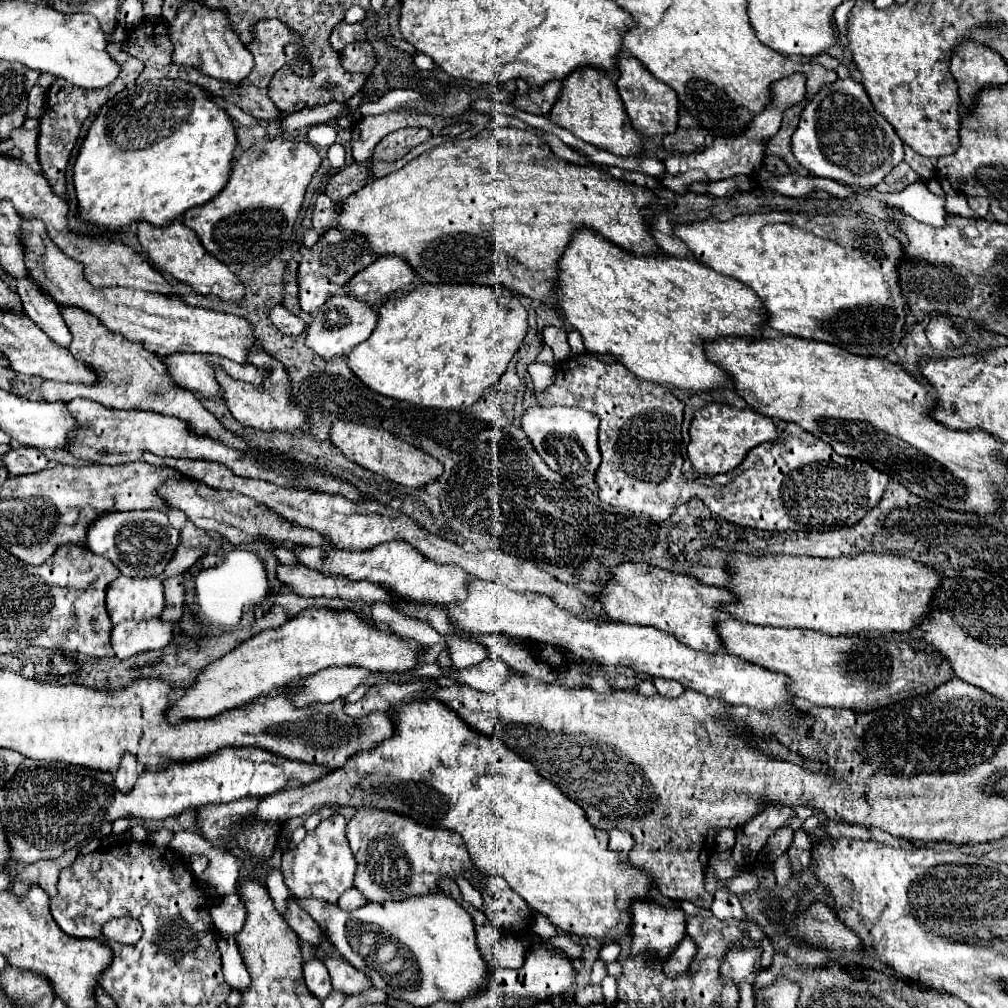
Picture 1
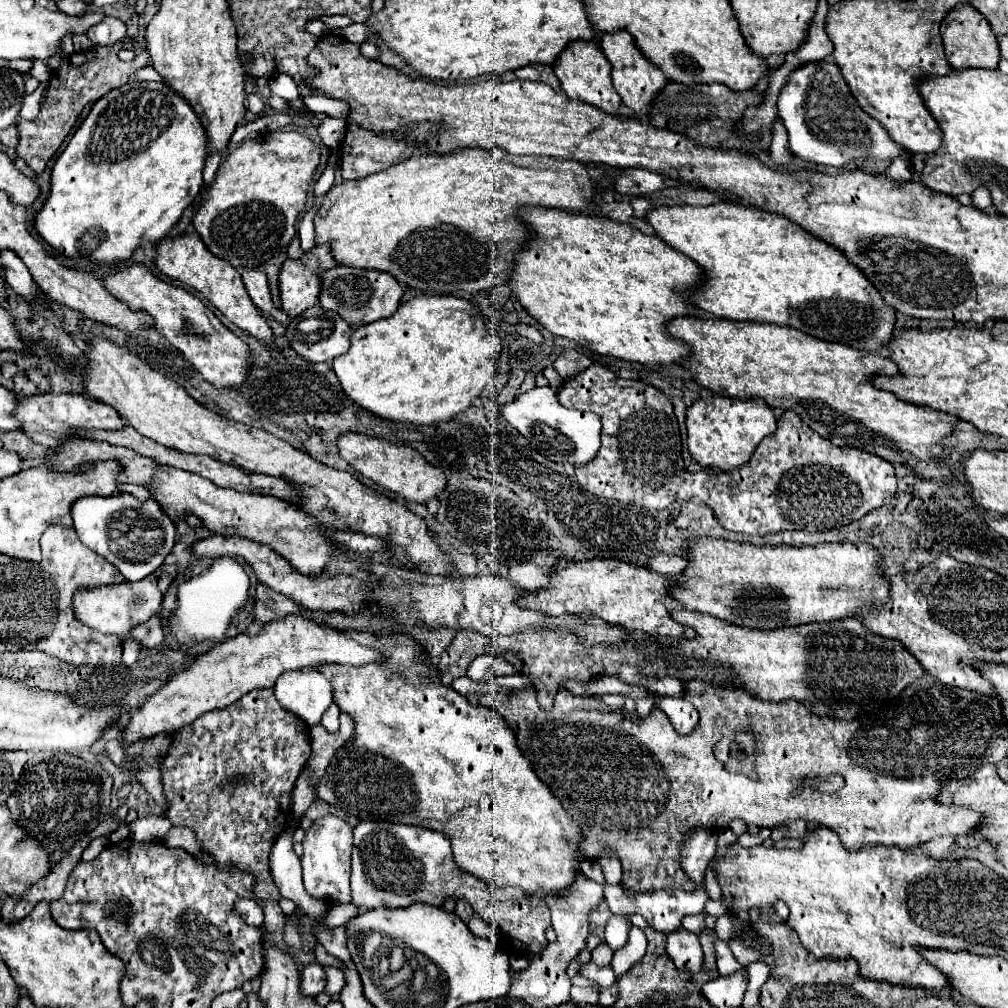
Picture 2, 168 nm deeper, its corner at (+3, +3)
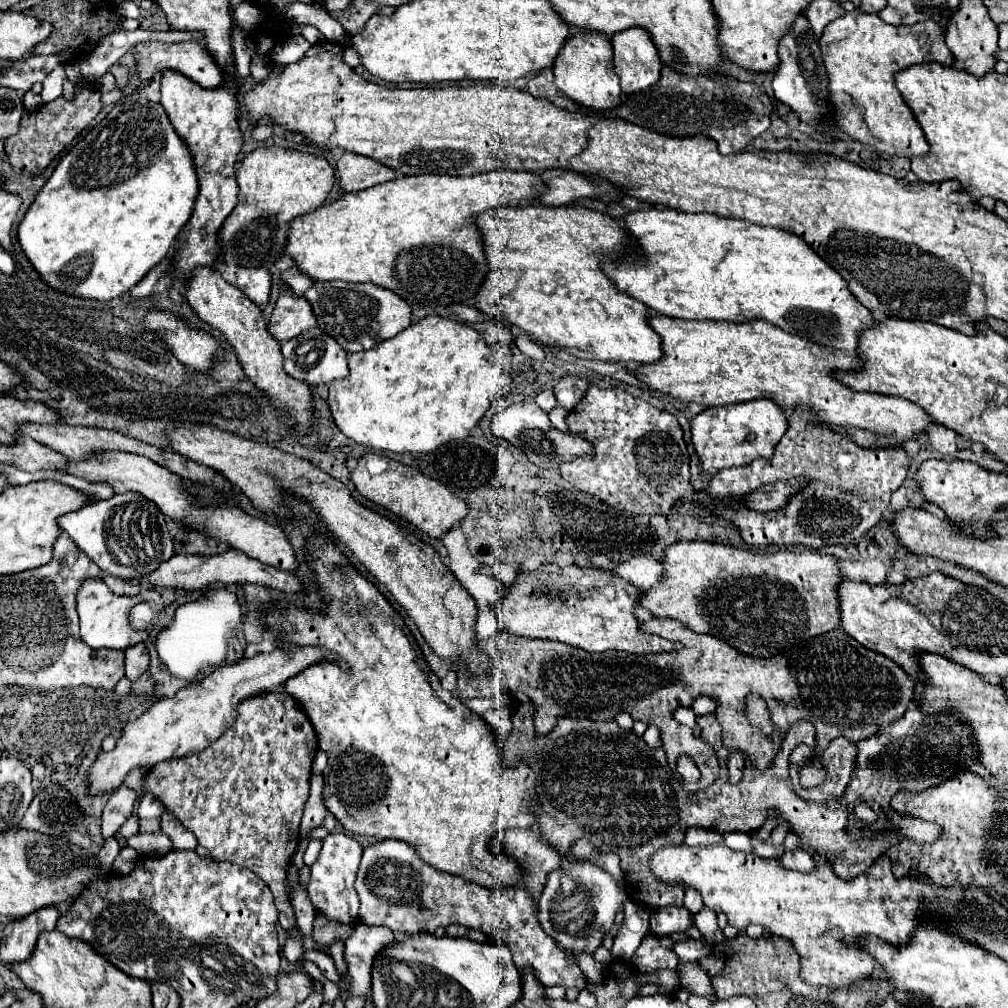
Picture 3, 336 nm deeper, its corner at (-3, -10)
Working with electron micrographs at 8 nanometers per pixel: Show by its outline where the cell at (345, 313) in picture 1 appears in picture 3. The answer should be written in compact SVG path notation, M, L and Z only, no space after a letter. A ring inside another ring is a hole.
M312 327L310 331L304 331L298 337L282 343L282 353L284 353L286 373L304 381L304 383L322 385L322 383L330 383L334 379L344 379L348 375L348 353L330 335L326 335L320 327ZM312 339L318 339L320 351L308 351L306 343Z

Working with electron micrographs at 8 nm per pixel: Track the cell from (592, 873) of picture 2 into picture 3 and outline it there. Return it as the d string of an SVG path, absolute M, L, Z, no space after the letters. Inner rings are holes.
M686 907L654 909L650 915L650 931L656 937L670 937L672 933L688 931L694 925L694 915Z

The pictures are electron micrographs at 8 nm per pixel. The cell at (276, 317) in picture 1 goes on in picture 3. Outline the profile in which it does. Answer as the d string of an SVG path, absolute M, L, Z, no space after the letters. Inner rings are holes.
M238 269L236 285L244 291L244 295L258 303L266 305L270 295L270 273L266 269Z

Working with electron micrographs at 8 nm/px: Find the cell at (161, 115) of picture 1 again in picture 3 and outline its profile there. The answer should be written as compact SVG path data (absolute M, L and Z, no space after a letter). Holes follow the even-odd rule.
M134 95L134 97L128 97L124 101L118 101L114 105L114 109L102 119L102 123L96 129L88 131L60 159L56 171L52 173L48 183L40 189L36 201L32 203L26 217L18 225L18 241L20 241L20 247L24 249L26 257L34 265L34 269L46 279L46 283L50 287L54 287L58 291L64 291L64 293L70 293L70 295L76 295L76 297L88 297L88 299L96 299L96 301L110 301L118 295L128 293L152 267L156 267L170 253L170 249L172 249L174 241L178 239L182 227L192 217L196 197L198 197L198 175L196 175L196 169L194 169L194 157L188 151L186 141L182 141L182 137L176 133L174 125L170 123L170 119L168 119L168 115L166 115L166 111L160 103L152 103L148 99L142 99L142 95Z

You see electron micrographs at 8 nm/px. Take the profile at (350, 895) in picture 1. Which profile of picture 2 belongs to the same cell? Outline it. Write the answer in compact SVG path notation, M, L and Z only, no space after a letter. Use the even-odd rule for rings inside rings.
M334 904L334 906L328 910L328 914L326 914L326 918L322 920L322 924L336 928L336 926L346 924L352 916L358 916L358 912L360 912L360 910L358 910L354 904Z

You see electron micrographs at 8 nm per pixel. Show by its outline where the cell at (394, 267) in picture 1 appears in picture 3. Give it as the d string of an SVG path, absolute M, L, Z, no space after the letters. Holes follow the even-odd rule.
M314 281L304 293L310 301L318 325L330 333L348 353L372 349L376 343L390 339L410 325L410 305L378 285L346 283L346 281Z

